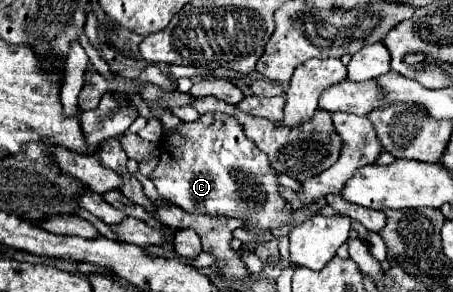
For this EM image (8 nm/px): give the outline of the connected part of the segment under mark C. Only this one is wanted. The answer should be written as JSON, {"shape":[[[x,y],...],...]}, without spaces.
{"shape":[[[221,112],[203,114],[199,120],[183,124],[181,134],[185,136],[181,146],[161,142],[159,166],[151,174],[157,192],[165,200],[193,214],[239,218],[247,228],[273,230],[295,220],[277,192],[279,182],[267,154],[243,134],[235,118]]]}

